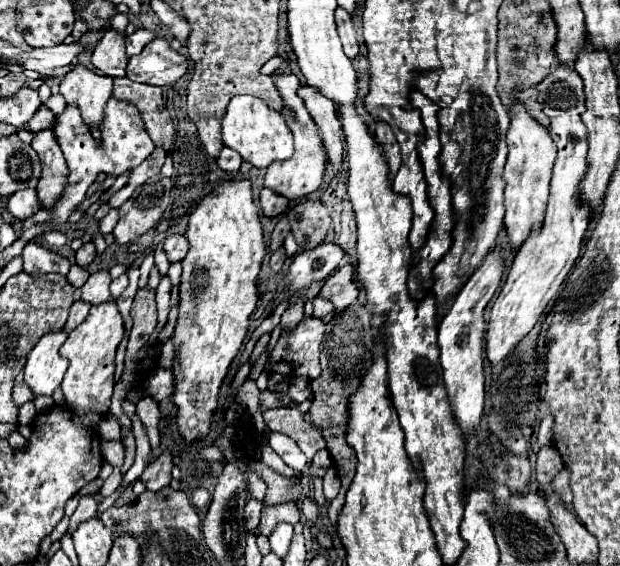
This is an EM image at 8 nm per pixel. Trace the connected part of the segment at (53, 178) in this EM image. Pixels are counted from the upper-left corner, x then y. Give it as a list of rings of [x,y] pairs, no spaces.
[[[44,129],[44,131],[36,133],[32,147],[36,149],[36,153],[42,161],[42,177],[40,177],[40,183],[36,189],[38,189],[42,207],[50,207],[66,185],[68,167],[66,167],[62,149],[60,149],[52,129]]]

